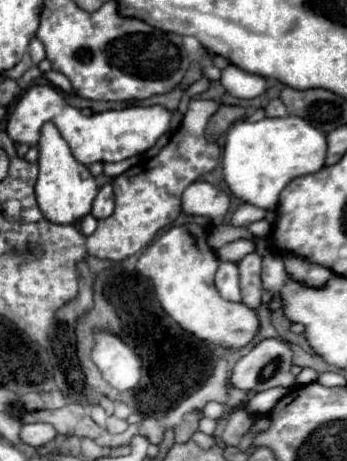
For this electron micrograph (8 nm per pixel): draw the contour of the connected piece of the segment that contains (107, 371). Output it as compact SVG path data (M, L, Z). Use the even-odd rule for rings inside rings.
M109 332L97 334L91 358L101 370L103 378L121 392L135 388L145 374L143 362L135 350Z

